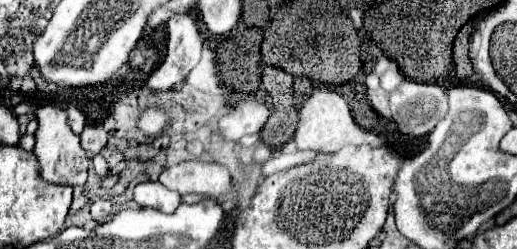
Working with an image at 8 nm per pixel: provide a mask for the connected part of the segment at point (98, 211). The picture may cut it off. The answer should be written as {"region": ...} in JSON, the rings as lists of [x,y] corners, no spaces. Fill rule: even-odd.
{"region":[[[96,199],[96,201],[92,203],[92,207],[90,207],[90,215],[92,215],[94,221],[104,221],[104,219],[108,219],[110,211],[112,211],[112,203],[110,203],[108,199]]]}

